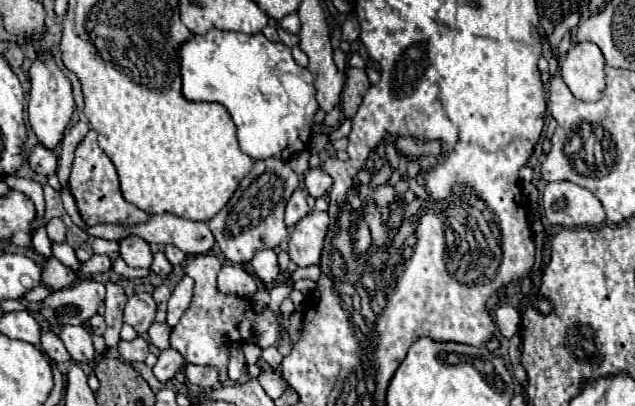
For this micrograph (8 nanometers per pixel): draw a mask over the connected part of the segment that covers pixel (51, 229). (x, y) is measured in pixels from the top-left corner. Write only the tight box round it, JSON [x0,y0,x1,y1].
[46,218,66,242]

